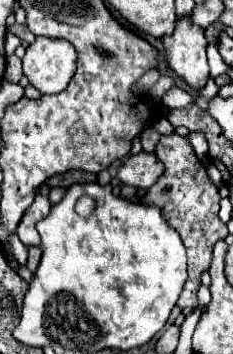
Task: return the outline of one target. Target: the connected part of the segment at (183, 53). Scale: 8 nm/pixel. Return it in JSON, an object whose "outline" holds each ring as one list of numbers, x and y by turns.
{"outline":[[180,20,172,36,162,38,166,64,194,90,202,90,210,78,206,62,206,38,200,26]]}

